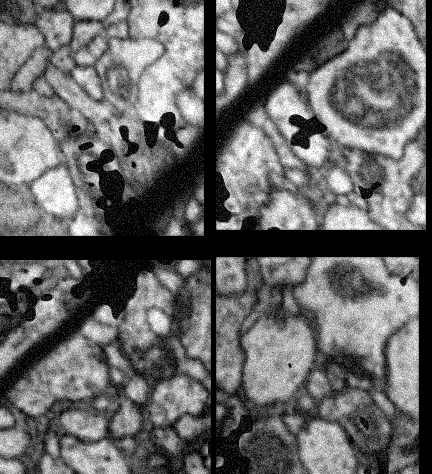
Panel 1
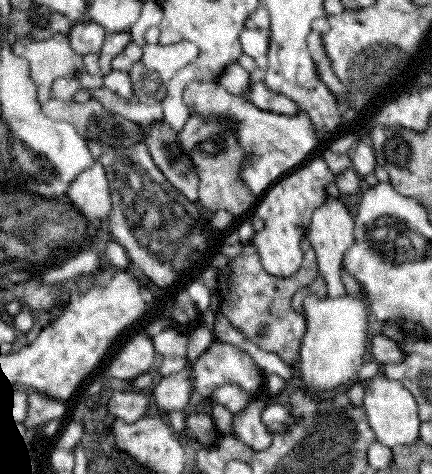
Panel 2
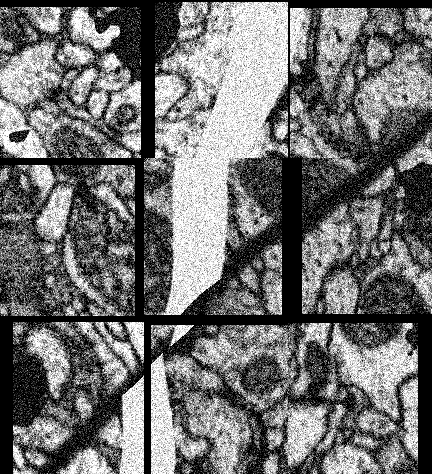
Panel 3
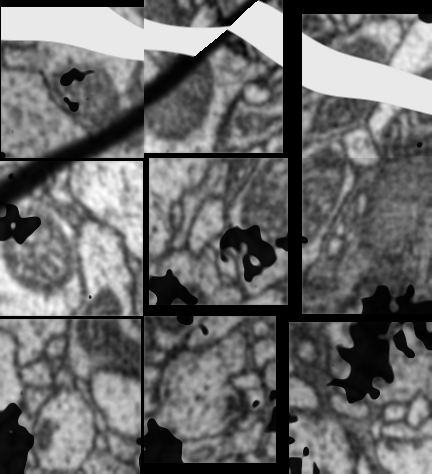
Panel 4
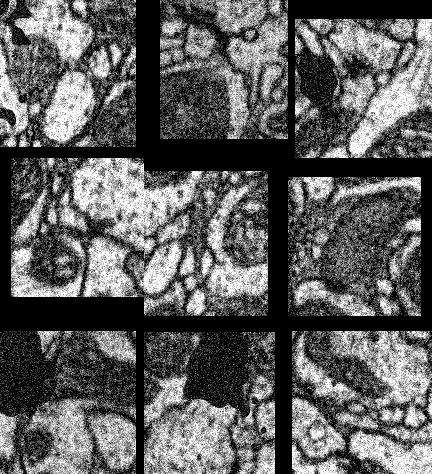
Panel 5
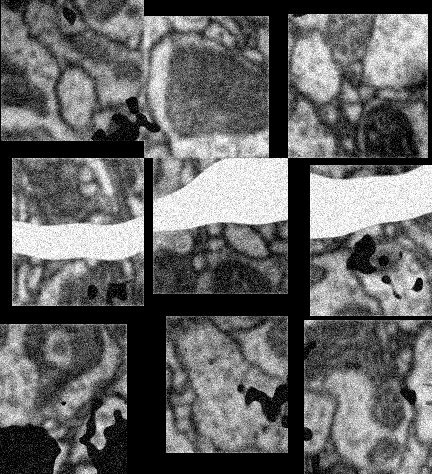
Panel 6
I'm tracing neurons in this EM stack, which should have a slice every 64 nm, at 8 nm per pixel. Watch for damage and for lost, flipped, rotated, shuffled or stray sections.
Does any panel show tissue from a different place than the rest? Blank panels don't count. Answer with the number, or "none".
none

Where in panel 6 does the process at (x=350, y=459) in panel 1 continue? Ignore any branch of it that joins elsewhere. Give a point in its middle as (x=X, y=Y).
(x=330, y=336)

